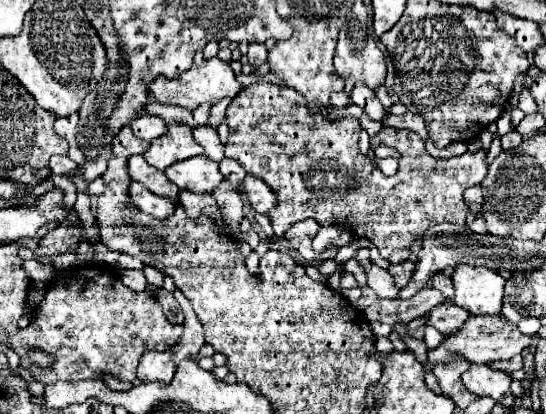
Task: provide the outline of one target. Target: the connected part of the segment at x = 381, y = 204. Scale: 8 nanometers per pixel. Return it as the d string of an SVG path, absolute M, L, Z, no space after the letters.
M263 82L243 88L237 94L237 98L233 98L231 106L227 108L227 122L229 140L225 144L225 158L239 160L247 174L261 178L277 194L277 208L273 208L273 212L267 212L273 224L273 234L277 238L283 238L285 230L293 222L299 222L303 218L313 218L319 226L353 226L351 232L359 238L375 242L375 246L381 252L381 258L385 260L391 256L393 250L409 248L411 242L421 240L427 228L439 222L453 222L457 226L465 226L469 206L463 200L463 192L469 186L479 184L487 174L487 166L483 162L487 156L485 152L465 152L463 156L449 160L433 158L415 132L387 126L371 138L369 148L371 152L379 144L385 144L399 150L399 172L387 178L371 162L371 156L361 154L357 146L357 138L361 132L357 118L331 122L319 112L309 112L309 108L305 108L305 98L297 94L293 88L281 88Z

